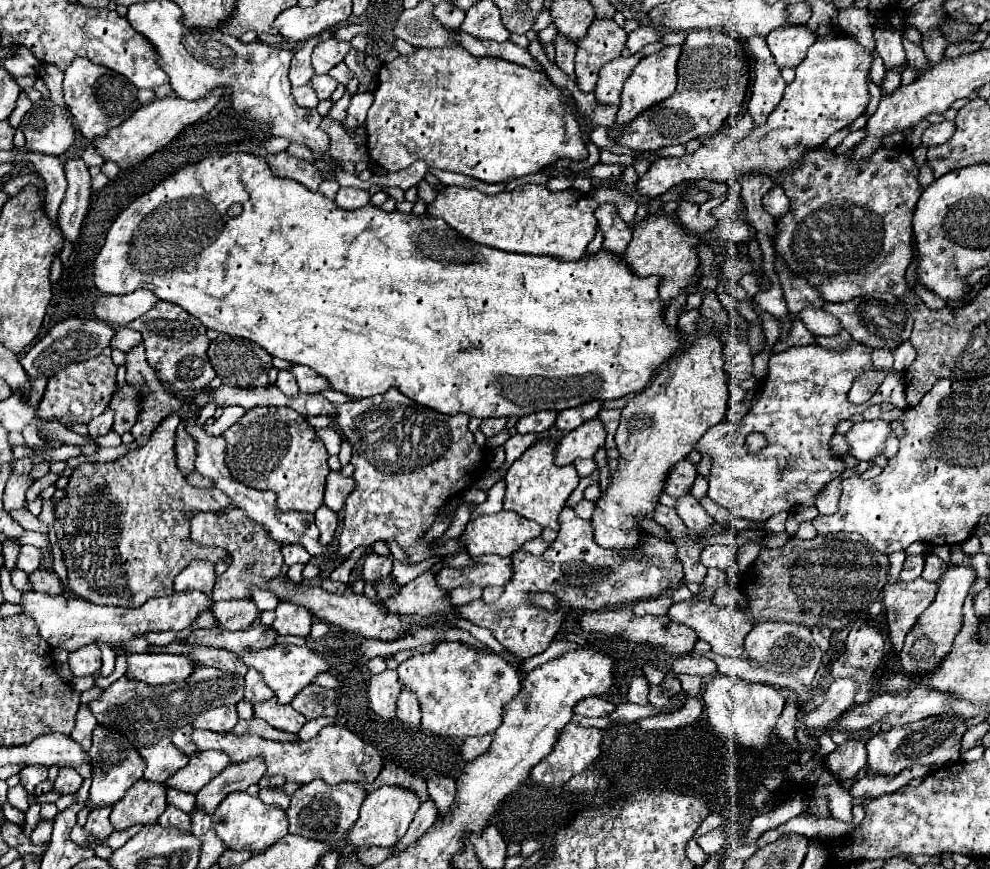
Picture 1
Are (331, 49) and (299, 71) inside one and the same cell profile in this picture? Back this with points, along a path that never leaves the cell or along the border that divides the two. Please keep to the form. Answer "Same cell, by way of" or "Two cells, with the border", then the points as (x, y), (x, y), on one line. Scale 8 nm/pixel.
Two cells, with the border (315, 75), (311, 61), (314, 48), (320, 42), (336, 37)

